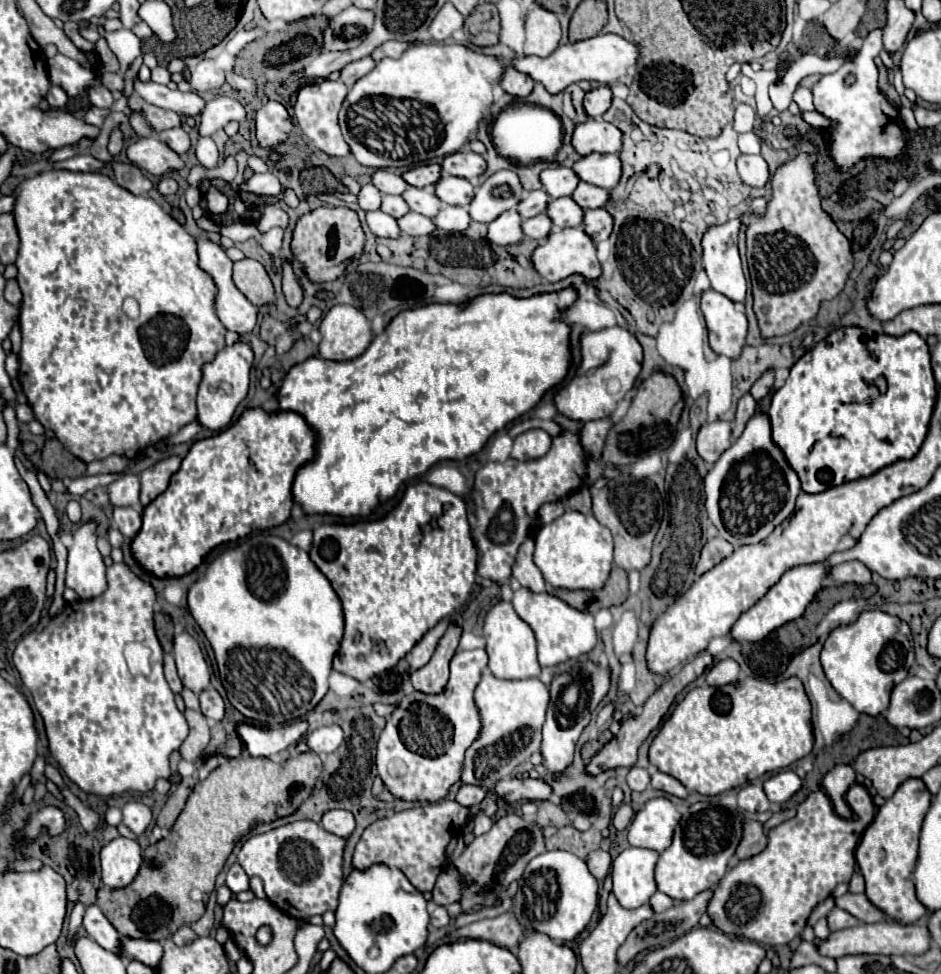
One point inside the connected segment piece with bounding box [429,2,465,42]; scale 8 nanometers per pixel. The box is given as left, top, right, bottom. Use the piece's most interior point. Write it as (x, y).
(448, 19)

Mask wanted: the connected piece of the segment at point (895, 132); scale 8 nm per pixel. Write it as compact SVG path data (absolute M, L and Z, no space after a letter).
M875 28L863 42L859 56L833 74L825 74L813 88L815 110L827 118L839 122L837 128L831 128L831 156L839 170L857 164L861 158L889 158L895 160L901 156L901 162L907 164L909 156L903 156L905 150L905 128L899 116L899 110L887 102L887 98L877 88L877 66L873 58L883 48L881 30Z

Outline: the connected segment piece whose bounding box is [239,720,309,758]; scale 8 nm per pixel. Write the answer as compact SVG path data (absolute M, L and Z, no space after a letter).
M299 720L299 722L293 722L293 724L277 728L277 730L261 730L261 728L255 728L249 724L241 724L239 736L245 742L245 750L251 756L269 758L269 756L285 750L293 742L301 740L303 734L307 732L307 728L309 728L307 720Z

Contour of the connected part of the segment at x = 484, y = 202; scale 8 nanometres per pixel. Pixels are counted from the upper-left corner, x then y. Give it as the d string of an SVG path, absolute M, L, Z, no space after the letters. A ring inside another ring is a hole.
M499 170L493 176L489 176L481 186L477 186L475 196L471 200L469 216L477 222L491 222L499 212L505 212L507 208L515 208L519 202L519 196L523 196L523 188L519 184L519 178L511 170ZM501 186L509 186L509 196L499 190Z

